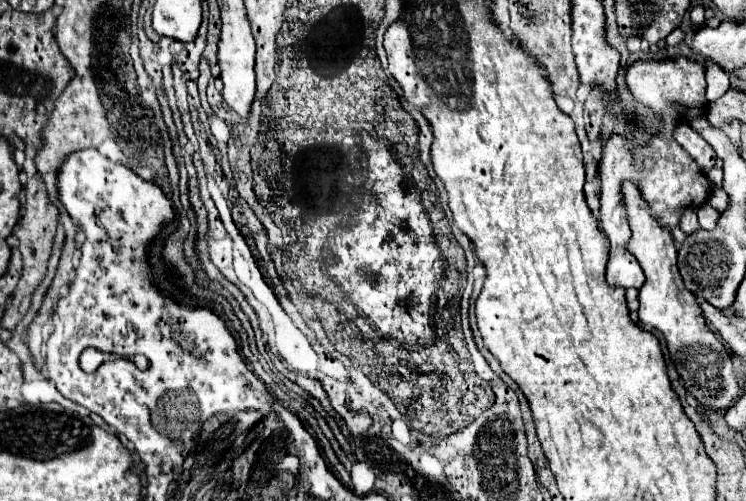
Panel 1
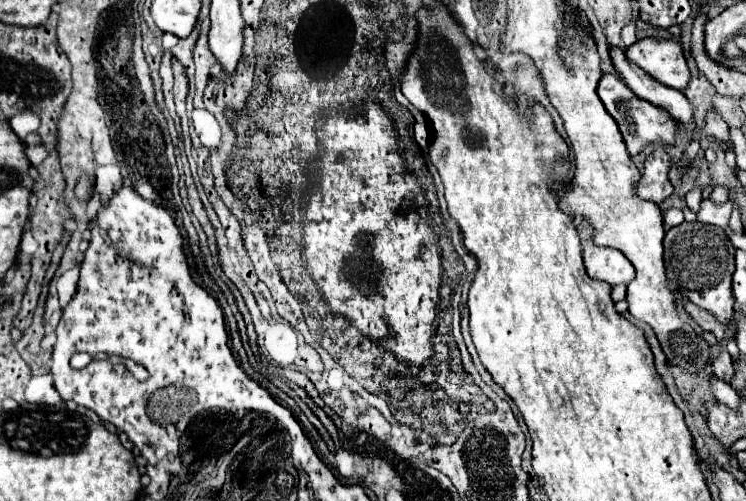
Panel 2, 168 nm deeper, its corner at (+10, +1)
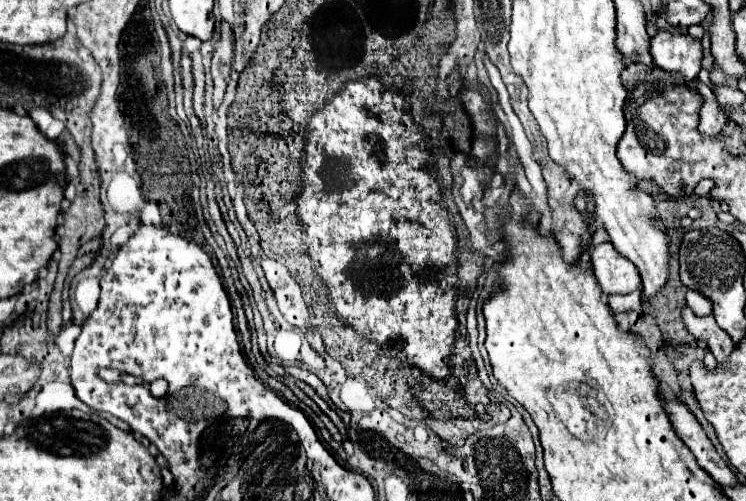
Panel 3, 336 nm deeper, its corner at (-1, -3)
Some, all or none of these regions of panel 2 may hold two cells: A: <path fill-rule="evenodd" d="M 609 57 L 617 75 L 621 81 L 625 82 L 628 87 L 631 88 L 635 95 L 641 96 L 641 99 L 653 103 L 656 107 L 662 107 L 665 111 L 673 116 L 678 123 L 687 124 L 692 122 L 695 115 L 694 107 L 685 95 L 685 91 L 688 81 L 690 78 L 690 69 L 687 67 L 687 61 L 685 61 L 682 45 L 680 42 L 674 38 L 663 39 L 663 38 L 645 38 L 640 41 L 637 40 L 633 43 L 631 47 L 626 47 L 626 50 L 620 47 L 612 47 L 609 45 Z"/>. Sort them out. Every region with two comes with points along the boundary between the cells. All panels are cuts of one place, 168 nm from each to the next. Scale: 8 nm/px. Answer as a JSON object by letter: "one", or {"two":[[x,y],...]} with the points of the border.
{"A":{"two":[[626,50],[625,54],[631,62],[660,83],[677,88],[682,92]]}}

